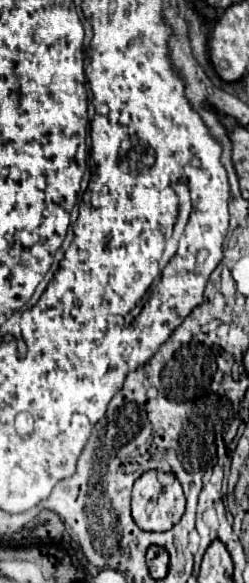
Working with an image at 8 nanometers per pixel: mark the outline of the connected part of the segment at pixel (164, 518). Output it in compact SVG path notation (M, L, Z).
M147 471L141 475L133 485L133 499L131 499L133 519L143 531L167 531L175 523L179 523L183 511L185 511L185 495L183 489L173 473L159 473L159 471Z

